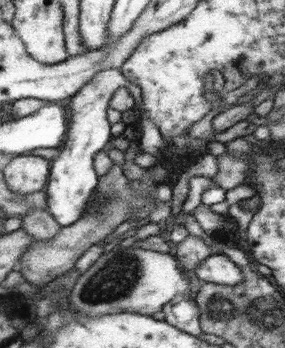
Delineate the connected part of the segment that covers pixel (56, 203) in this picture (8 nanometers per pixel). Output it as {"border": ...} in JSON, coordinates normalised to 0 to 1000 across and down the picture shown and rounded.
{"border":[[[407,195],[351,201],[333,224],[298,250],[232,287],[249,356],[232,388],[232,411],[211,422],[200,454],[179,466],[179,506],[168,514],[168,540],[158,563],[165,609],[207,641],[214,652],[246,649],[274,632],[302,598],[302,575],[337,534],[337,500],[323,489],[323,454],[337,437],[351,437],[372,408],[386,402],[379,351],[372,351],[372,310],[393,270],[428,250],[442,224]]]}

